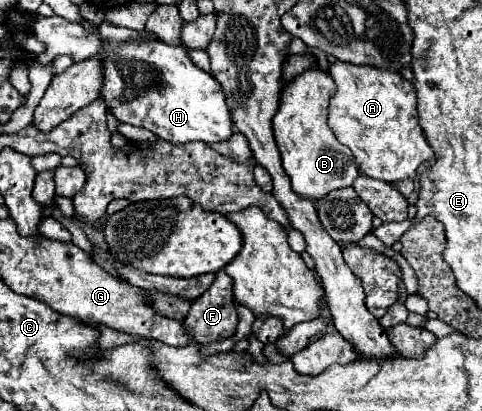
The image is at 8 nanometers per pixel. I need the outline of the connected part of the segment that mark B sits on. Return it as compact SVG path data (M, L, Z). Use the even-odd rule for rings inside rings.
M305 70L293 82L283 86L281 104L273 118L273 130L281 152L283 170L291 178L293 190L309 200L321 200L333 190L347 188L359 176L359 168L353 162L351 150L337 142L327 124L329 100L333 94L335 84L327 72Z

